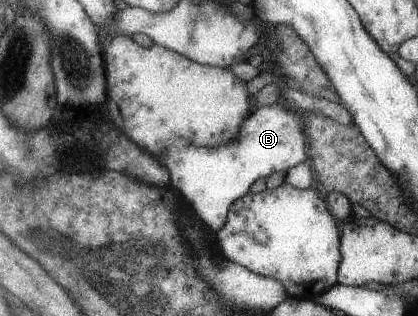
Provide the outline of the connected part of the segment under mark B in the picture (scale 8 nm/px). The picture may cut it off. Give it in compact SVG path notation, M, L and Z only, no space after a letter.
M277 101L262 109L256 108L240 125L240 133L220 147L194 147L192 143L176 137L166 151L157 157L158 163L170 174L172 187L184 197L192 212L213 232L224 227L232 201L244 196L248 187L274 171L286 172L296 163L304 162L304 137L300 131L302 115L284 107Z

